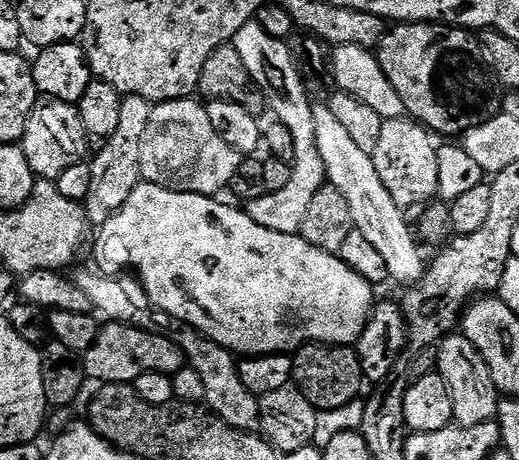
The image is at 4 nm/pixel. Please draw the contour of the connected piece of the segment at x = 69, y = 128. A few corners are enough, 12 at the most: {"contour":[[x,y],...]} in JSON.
{"contour":[[50,96],[19,143],[54,182],[91,147],[76,107]]}

